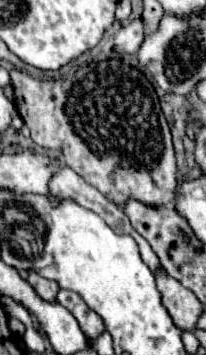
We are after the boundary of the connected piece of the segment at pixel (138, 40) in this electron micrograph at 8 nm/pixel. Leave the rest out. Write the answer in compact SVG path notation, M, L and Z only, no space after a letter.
M138 16L130 24L120 28L120 32L116 34L114 46L116 46L118 52L132 54L132 52L138 52L144 36L146 36L146 24L144 24L144 18Z

